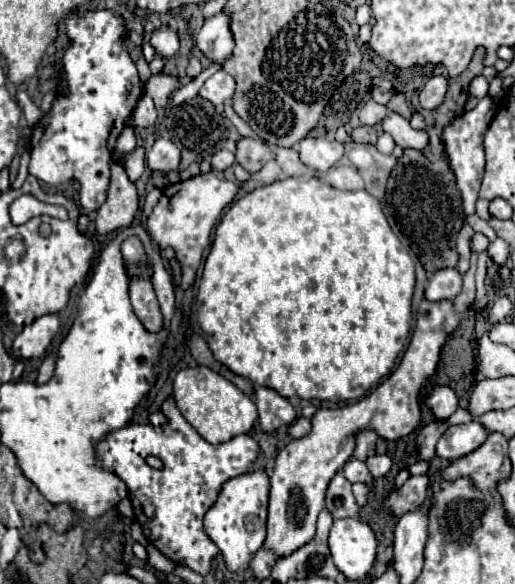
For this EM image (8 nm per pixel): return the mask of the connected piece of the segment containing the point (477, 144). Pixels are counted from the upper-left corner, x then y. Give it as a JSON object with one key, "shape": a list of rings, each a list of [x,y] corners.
{"shape":[[[485,96],[483,100],[479,100],[479,104],[471,112],[465,112],[465,114],[453,118],[441,134],[441,142],[445,146],[445,156],[447,156],[449,166],[455,174],[455,178],[457,178],[457,188],[459,188],[461,198],[463,198],[465,216],[475,214],[475,202],[479,198],[479,186],[481,186],[483,170],[485,170],[485,154],[483,154],[483,136],[485,136],[485,130],[487,130],[485,116],[493,108],[495,108],[493,100],[489,96]]]}

